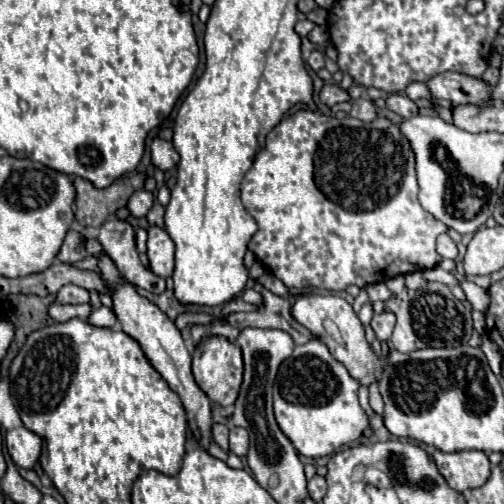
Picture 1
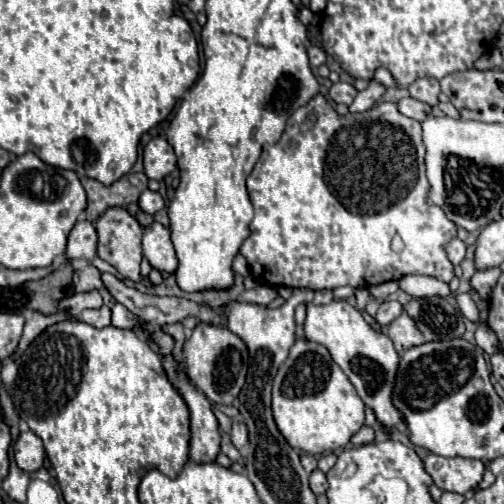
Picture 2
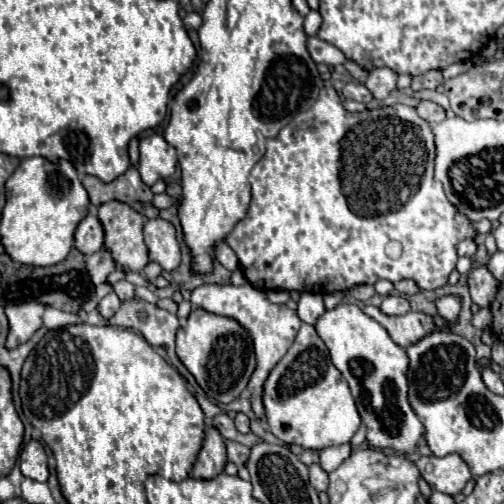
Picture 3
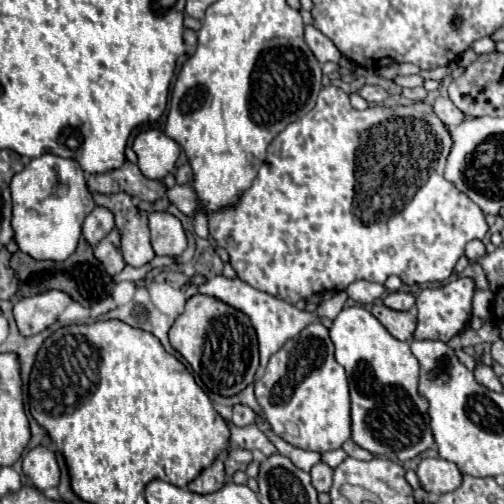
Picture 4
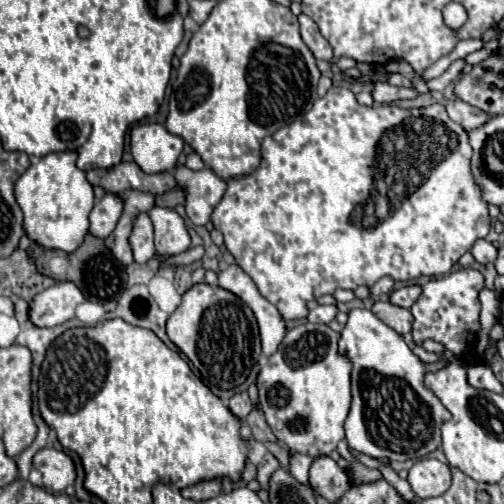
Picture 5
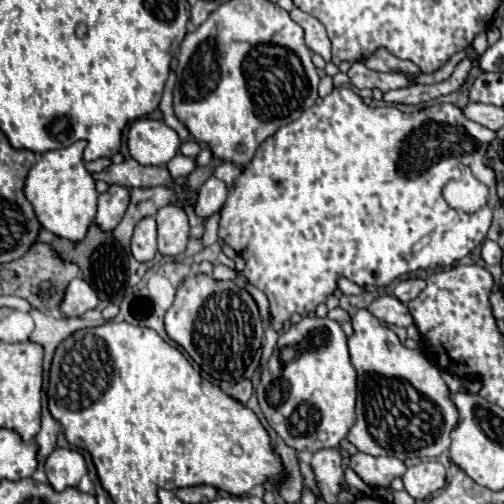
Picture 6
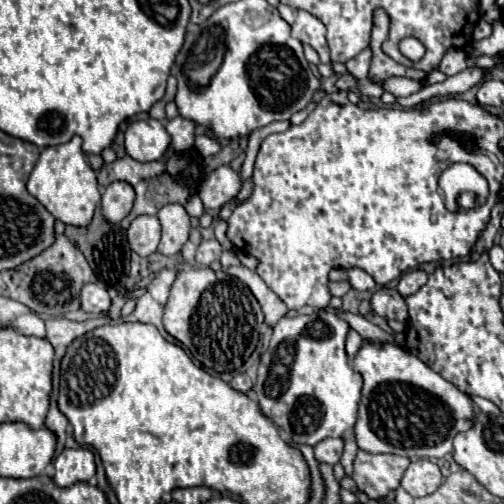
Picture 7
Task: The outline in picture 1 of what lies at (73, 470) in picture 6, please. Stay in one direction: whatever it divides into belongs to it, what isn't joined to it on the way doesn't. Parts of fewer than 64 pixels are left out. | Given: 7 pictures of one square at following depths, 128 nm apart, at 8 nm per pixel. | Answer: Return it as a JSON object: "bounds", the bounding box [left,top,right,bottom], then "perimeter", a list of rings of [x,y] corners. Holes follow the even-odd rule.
{"bounds":[6,426,42,468],"perimeter":[[[20,426],[20,428],[6,432],[6,446],[16,466],[34,468],[34,464],[38,462],[40,450],[42,450],[42,440],[28,428]]]}

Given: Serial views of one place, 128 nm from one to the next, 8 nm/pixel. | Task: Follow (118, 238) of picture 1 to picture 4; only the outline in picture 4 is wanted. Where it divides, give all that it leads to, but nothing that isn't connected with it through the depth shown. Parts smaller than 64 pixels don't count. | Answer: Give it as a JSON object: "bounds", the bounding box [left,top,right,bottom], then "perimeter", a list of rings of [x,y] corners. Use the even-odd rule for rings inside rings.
{"bounds":[94,192,154,266],"perimeter":[[[94,192],[94,202],[112,210],[116,218],[116,228],[122,236],[122,254],[126,264],[144,266],[146,262],[150,262],[154,258],[154,250],[150,246],[146,212],[138,210],[126,192],[116,192],[108,196]]]}

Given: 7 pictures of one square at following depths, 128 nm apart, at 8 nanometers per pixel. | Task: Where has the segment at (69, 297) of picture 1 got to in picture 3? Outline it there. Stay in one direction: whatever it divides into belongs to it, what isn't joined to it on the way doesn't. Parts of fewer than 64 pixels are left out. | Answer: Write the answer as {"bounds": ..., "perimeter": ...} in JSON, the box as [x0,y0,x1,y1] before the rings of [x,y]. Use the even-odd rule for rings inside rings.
{"bounds":[86,248,116,284],"perimeter":[[[100,248],[100,252],[94,252],[92,256],[86,256],[86,268],[94,284],[102,284],[110,272],[116,270],[116,262],[112,260],[112,254],[106,248]]]}

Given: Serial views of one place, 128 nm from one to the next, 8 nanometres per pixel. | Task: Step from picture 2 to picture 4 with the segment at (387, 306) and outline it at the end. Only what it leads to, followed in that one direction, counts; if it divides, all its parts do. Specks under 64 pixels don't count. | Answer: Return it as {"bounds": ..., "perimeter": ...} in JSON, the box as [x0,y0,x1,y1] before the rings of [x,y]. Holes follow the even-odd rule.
{"bounds":[384,292,416,310],"perimeter":[[[390,292],[386,298],[384,298],[384,304],[392,310],[410,310],[414,306],[416,298],[410,294],[410,292]]]}

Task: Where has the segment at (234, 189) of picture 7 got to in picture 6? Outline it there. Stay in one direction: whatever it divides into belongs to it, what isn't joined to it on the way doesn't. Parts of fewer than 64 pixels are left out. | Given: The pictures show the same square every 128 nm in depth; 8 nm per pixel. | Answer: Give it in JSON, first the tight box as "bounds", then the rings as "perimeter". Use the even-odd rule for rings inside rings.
{"bounds":[196,176,228,218],"perimeter":[[[210,176],[200,192],[198,192],[198,204],[196,204],[196,214],[200,218],[208,218],[212,216],[214,212],[218,212],[224,202],[226,202],[226,196],[228,196],[228,188],[226,188],[226,182],[218,180],[216,176]]]}

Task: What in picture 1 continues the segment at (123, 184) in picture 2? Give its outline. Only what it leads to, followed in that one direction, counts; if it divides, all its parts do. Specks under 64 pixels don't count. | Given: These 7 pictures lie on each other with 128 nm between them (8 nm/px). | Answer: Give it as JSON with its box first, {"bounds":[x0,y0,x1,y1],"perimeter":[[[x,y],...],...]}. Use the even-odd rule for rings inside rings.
{"bounds":[74,174,146,226],"perimeter":[[[134,174],[134,176],[124,176],[112,182],[108,188],[94,188],[92,182],[84,178],[74,178],[76,186],[76,222],[84,226],[102,226],[106,218],[118,208],[126,206],[132,192],[136,192],[140,186],[144,188],[146,174]],[[142,180],[142,182],[136,182]]]}

